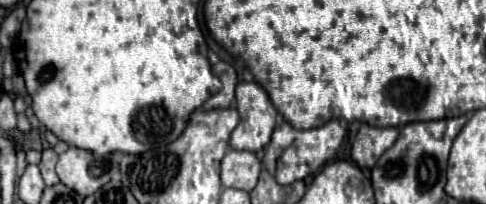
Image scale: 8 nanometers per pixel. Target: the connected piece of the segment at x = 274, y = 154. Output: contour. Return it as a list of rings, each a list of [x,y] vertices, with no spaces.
[[[331,120],[319,128],[311,130],[295,130],[291,124],[283,122],[273,130],[271,142],[265,146],[263,166],[279,184],[293,184],[295,180],[303,180],[309,174],[315,174],[327,160],[331,160],[345,138],[345,126],[339,120]]]

